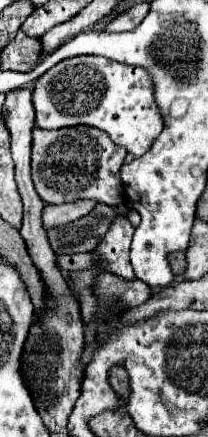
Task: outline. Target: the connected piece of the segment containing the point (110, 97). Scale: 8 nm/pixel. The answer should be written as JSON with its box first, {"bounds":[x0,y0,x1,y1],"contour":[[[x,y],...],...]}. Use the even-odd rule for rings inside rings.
{"bounds":[33,56,163,156],"contour":[[[103,56],[67,58],[47,70],[33,90],[35,124],[45,130],[89,124],[109,134],[133,156],[143,156],[163,130],[163,118],[153,98],[153,80],[147,70]]]}

